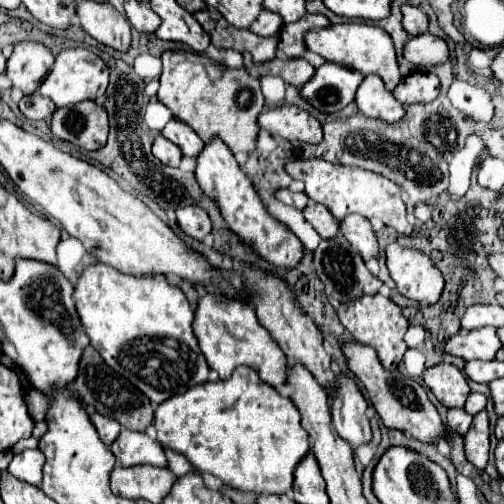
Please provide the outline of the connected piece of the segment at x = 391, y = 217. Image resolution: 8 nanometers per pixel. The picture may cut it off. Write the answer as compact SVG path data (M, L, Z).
M291 160L287 162L287 174L293 180L305 182L305 194L317 202L329 208L329 212L343 220L349 214L361 214L363 218L379 218L385 226L395 228L399 234L411 234L413 226L407 222L407 208L401 198L401 188L387 180L385 176L379 176L375 172L367 172L355 166L343 166L343 164L331 164L325 160Z

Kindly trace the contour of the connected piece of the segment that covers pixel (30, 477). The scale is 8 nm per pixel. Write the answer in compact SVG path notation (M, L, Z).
M25 450L13 458L7 470L23 482L39 486L43 464L45 464L45 456L41 450Z

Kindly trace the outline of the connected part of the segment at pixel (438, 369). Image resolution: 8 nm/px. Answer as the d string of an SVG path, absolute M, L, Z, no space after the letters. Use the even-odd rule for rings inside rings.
M437 364L423 372L423 382L447 408L461 408L471 394L465 374L453 364Z

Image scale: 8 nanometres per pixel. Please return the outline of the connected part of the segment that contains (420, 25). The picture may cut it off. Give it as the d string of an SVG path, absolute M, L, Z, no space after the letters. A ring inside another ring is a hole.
M405 4L401 10L403 10L403 26L411 36L419 36L429 30L429 18L425 12L421 12L411 4Z

